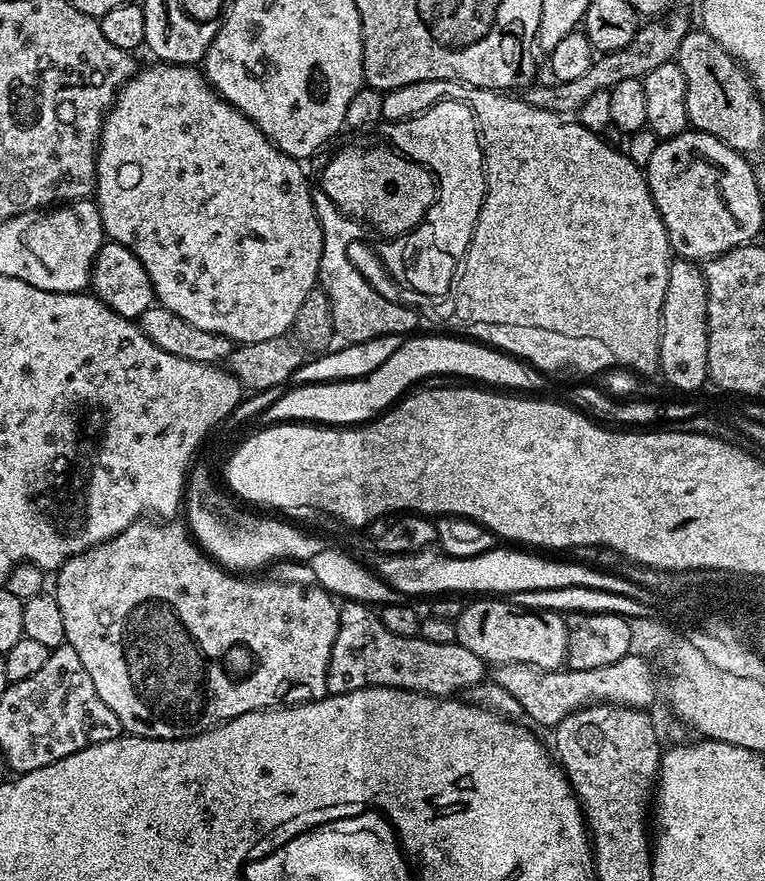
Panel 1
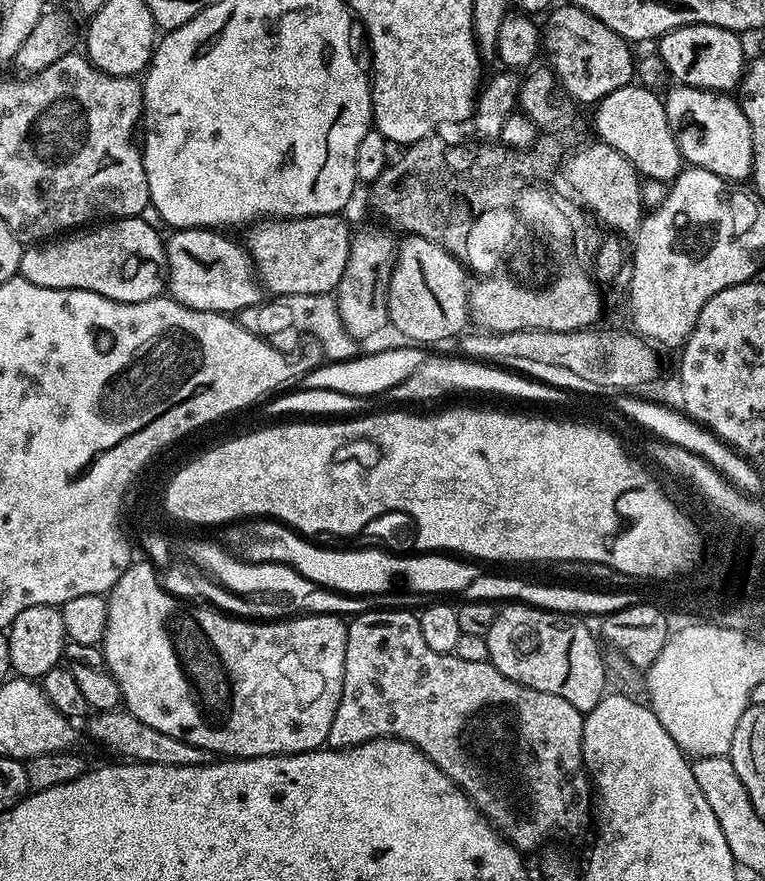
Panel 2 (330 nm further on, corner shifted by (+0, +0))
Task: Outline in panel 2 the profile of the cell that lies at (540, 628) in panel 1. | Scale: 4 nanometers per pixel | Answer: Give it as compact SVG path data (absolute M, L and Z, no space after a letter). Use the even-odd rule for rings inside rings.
M512 602L501 607L488 631L490 662L506 678L527 688L558 694L587 714L606 694L604 658L592 632L579 615L564 615Z

